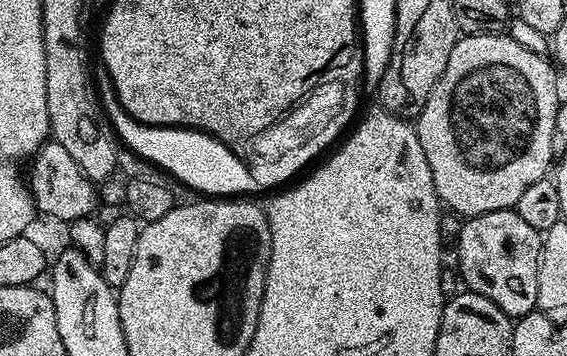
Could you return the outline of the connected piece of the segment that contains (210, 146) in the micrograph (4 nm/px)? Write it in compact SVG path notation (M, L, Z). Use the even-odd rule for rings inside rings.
M98 66L98 69L95 67L92 76L96 81L96 95L100 101L102 111L110 120L110 125L114 127L119 141L136 155L141 156L163 173L171 172L176 179L183 180L190 188L195 188L198 194L205 194L210 198L238 198L243 194L250 194L246 192L257 193L259 191L256 178L252 178L248 166L244 166L244 162L240 158L236 158L236 154L232 154L232 150L228 150L228 146L224 146L213 136L207 136L204 132L196 132L189 128L167 128L153 124L141 124L139 120L129 116L124 110L124 106L118 103L118 95L105 67Z

